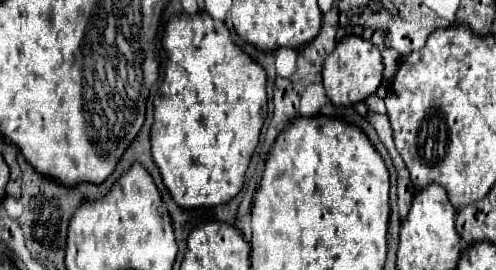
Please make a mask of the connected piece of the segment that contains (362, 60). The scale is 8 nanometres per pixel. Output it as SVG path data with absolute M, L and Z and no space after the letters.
M344 36L338 40L334 52L324 62L322 70L322 84L326 88L326 96L336 106L350 106L356 102L362 102L370 94L376 92L376 88L382 82L384 62L380 56L380 48L376 48L370 40L364 40L362 36Z

